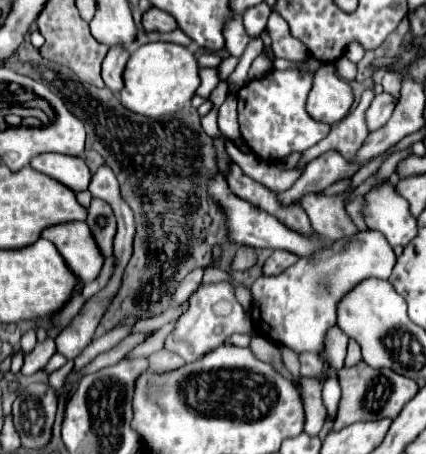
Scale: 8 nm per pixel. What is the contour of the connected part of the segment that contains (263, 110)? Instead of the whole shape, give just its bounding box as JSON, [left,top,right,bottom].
[239,58,329,162]

